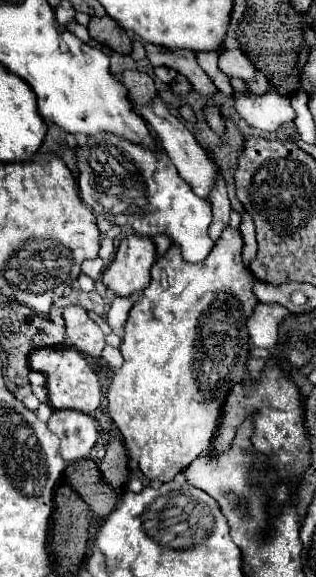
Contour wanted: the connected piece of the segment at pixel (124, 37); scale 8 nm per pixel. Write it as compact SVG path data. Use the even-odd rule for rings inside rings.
M109 16L105 18L91 18L89 22L89 34L95 42L111 48L113 52L119 54L129 54L131 52L131 36Z

